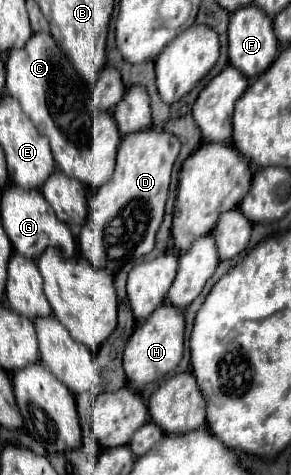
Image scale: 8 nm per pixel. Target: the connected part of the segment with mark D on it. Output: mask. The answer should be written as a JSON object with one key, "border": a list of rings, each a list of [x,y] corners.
{"border":[[[146,129],[146,133],[134,133],[134,137],[124,137],[124,141],[118,147],[116,169],[110,181],[102,185],[88,199],[88,219],[78,235],[80,253],[94,269],[104,269],[110,275],[116,275],[116,271],[120,271],[126,263],[134,259],[142,259],[154,249],[156,233],[164,217],[164,205],[166,205],[168,185],[170,185],[170,171],[178,157],[178,151],[180,151],[180,141],[162,129]]]}

